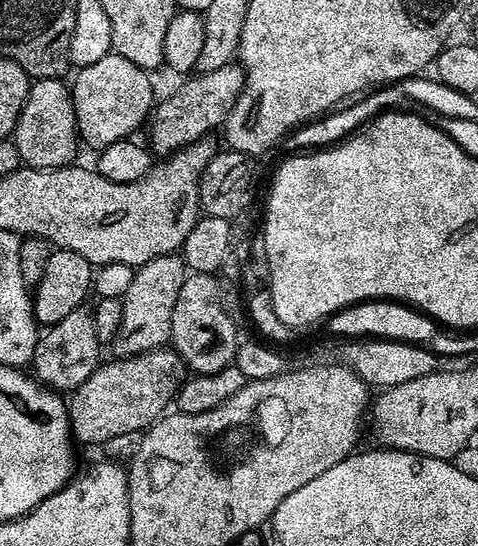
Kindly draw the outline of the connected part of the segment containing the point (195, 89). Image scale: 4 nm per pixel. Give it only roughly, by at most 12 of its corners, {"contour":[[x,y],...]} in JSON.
{"contour":[[236,61],[159,100],[147,142],[167,157],[223,128],[244,92]]}

